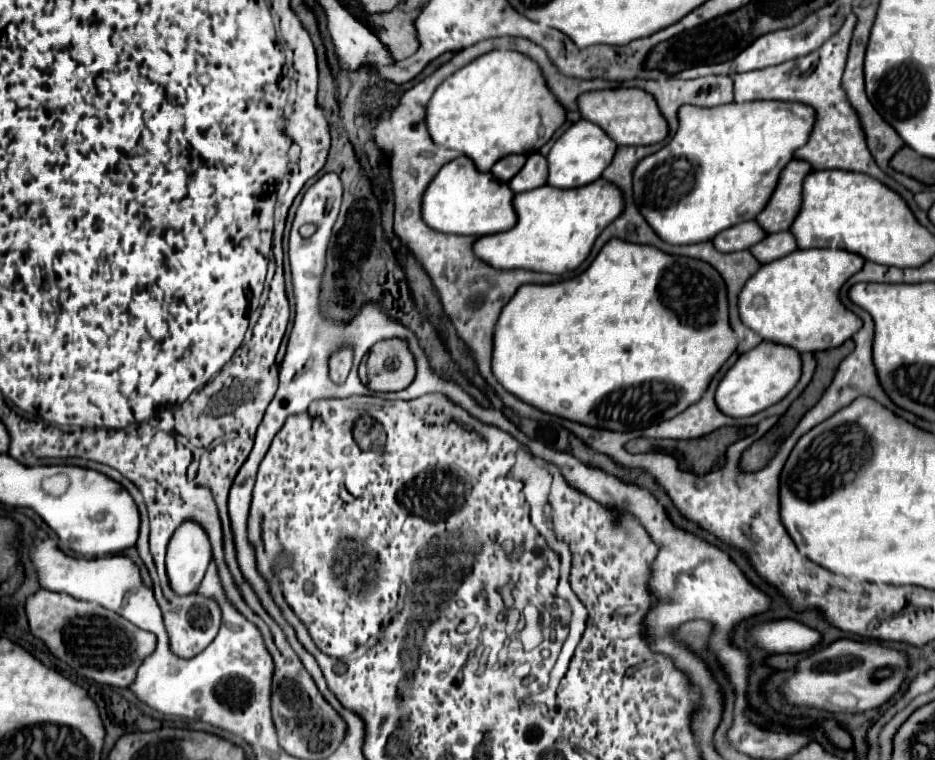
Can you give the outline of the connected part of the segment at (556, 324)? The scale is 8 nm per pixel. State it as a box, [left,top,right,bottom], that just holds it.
[493,238,739,430]

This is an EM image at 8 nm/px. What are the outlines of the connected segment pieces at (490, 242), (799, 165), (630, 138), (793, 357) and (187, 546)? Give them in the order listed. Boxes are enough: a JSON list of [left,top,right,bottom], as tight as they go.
[[473,178,625,274],[757,160,811,234],[579,88,669,146],[715,340,801,418],[167,520,211,594]]

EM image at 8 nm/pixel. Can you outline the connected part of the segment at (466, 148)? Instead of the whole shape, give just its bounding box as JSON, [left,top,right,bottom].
[427,50,565,172]

